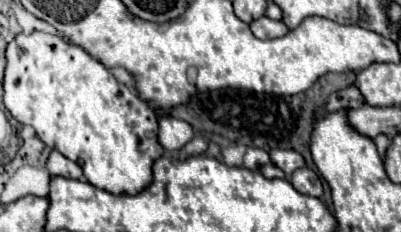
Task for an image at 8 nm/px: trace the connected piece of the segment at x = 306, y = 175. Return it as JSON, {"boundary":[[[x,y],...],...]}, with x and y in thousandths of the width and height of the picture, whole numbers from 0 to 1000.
{"boundary":[[[743,724],[733,750],[728,750],[728,802],[753,828],[753,836],[773,836],[773,845],[788,845],[798,853],[803,845],[803,793],[798,793],[798,767],[788,741],[778,741],[773,724]]]}

